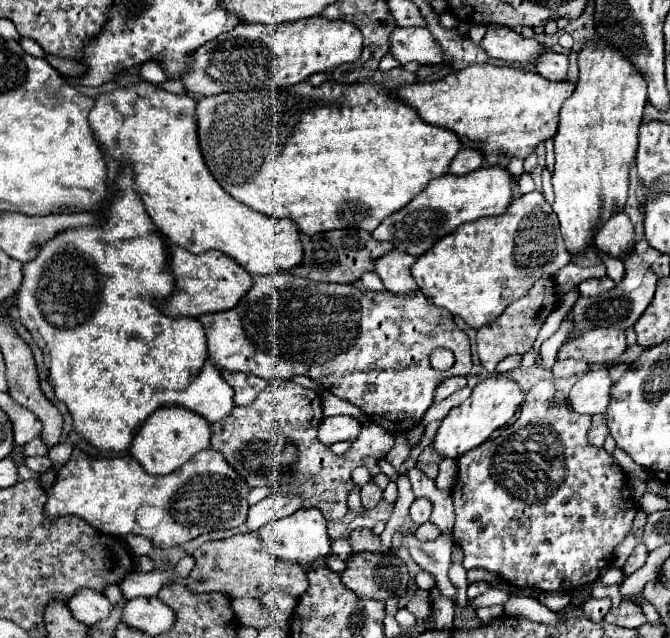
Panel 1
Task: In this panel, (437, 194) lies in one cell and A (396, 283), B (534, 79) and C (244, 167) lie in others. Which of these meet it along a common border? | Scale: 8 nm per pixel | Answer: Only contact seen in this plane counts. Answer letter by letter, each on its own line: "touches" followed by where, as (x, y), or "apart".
A: touches (405, 250)
B: touches (495, 166)
C: touches (408, 202)

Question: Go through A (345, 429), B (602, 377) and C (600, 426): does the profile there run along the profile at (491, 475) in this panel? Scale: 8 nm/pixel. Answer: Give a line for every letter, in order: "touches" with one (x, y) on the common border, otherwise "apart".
A: apart
B: touches (578, 412)
C: touches (587, 436)

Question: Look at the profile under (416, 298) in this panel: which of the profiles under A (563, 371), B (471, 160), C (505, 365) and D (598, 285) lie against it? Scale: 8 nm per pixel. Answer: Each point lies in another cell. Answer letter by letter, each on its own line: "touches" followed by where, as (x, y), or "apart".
A: apart
B: apart
C: apart
D: apart

